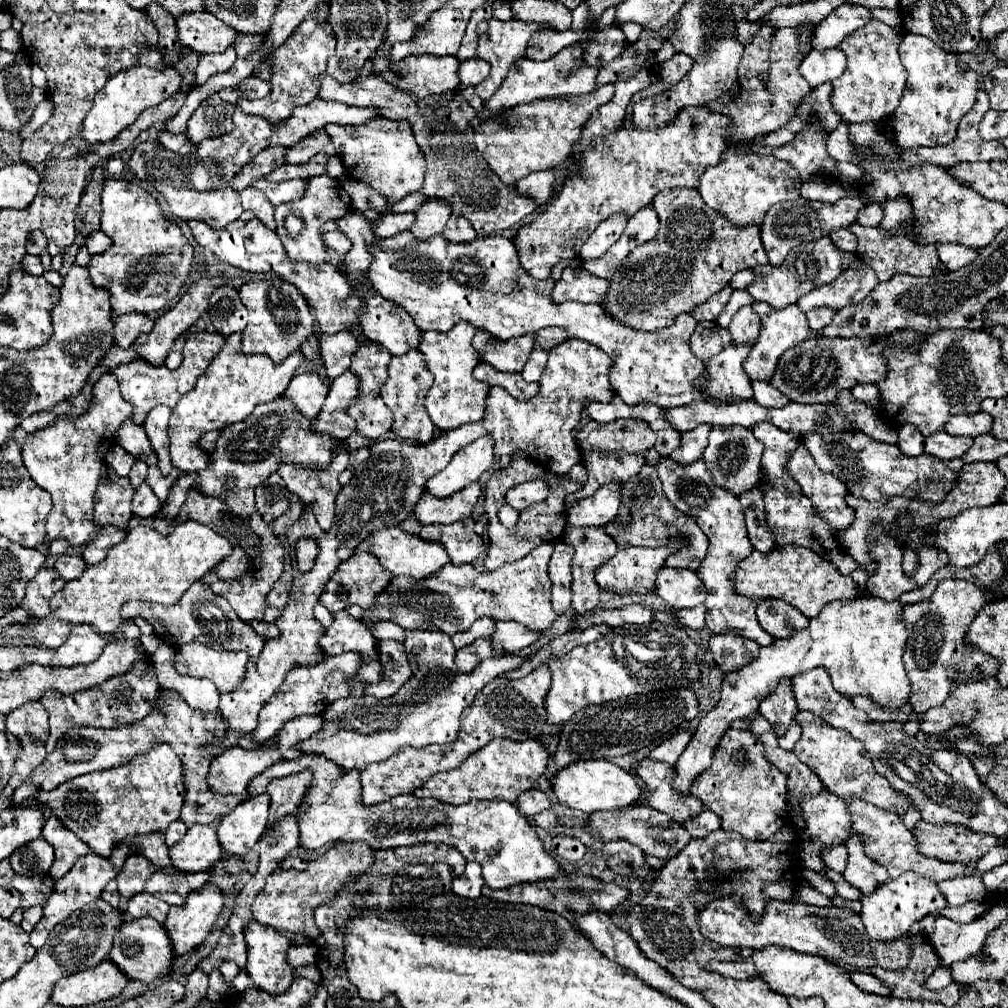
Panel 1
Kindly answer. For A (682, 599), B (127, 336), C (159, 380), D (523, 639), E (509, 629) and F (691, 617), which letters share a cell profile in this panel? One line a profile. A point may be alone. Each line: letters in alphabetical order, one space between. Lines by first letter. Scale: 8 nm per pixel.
A
B
C
D E
F

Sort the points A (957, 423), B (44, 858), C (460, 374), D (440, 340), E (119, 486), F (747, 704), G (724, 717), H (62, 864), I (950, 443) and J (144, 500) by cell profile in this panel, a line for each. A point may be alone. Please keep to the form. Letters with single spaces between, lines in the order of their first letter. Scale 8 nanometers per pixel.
A
B
C D
E
F G
H
I
J

